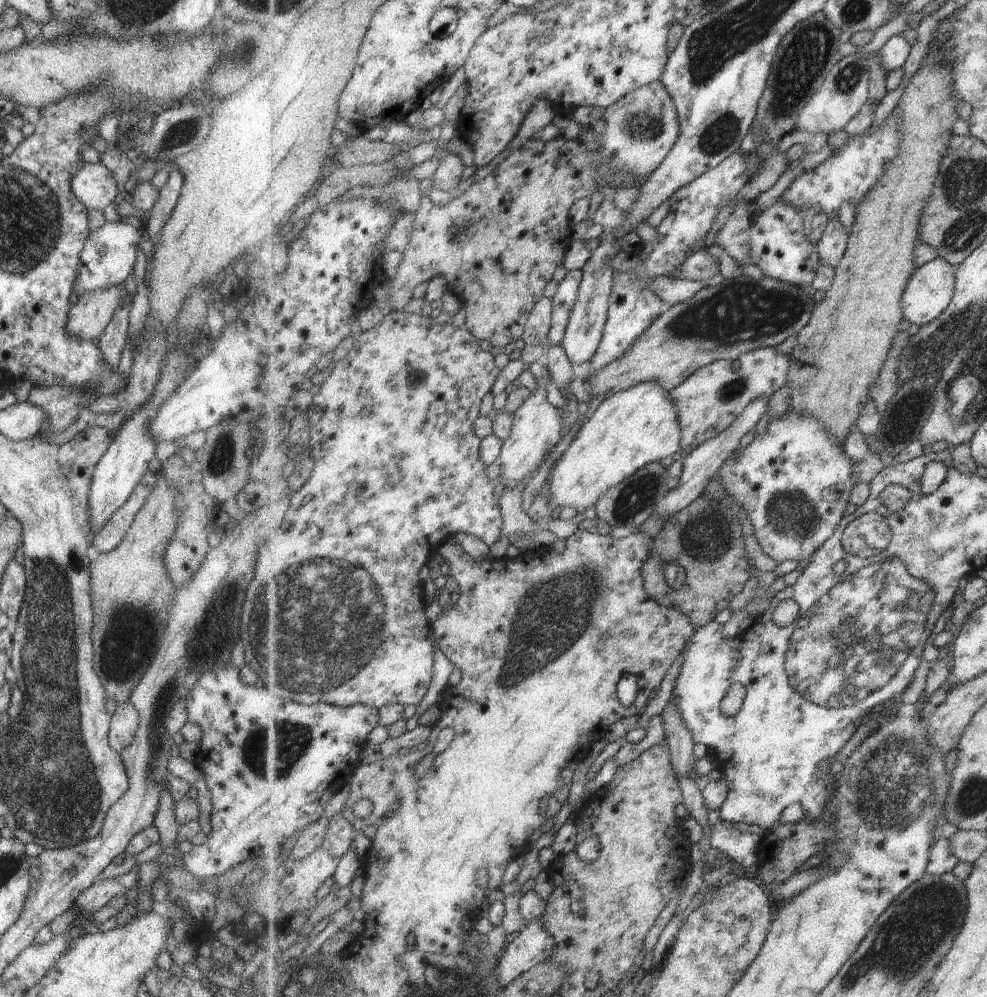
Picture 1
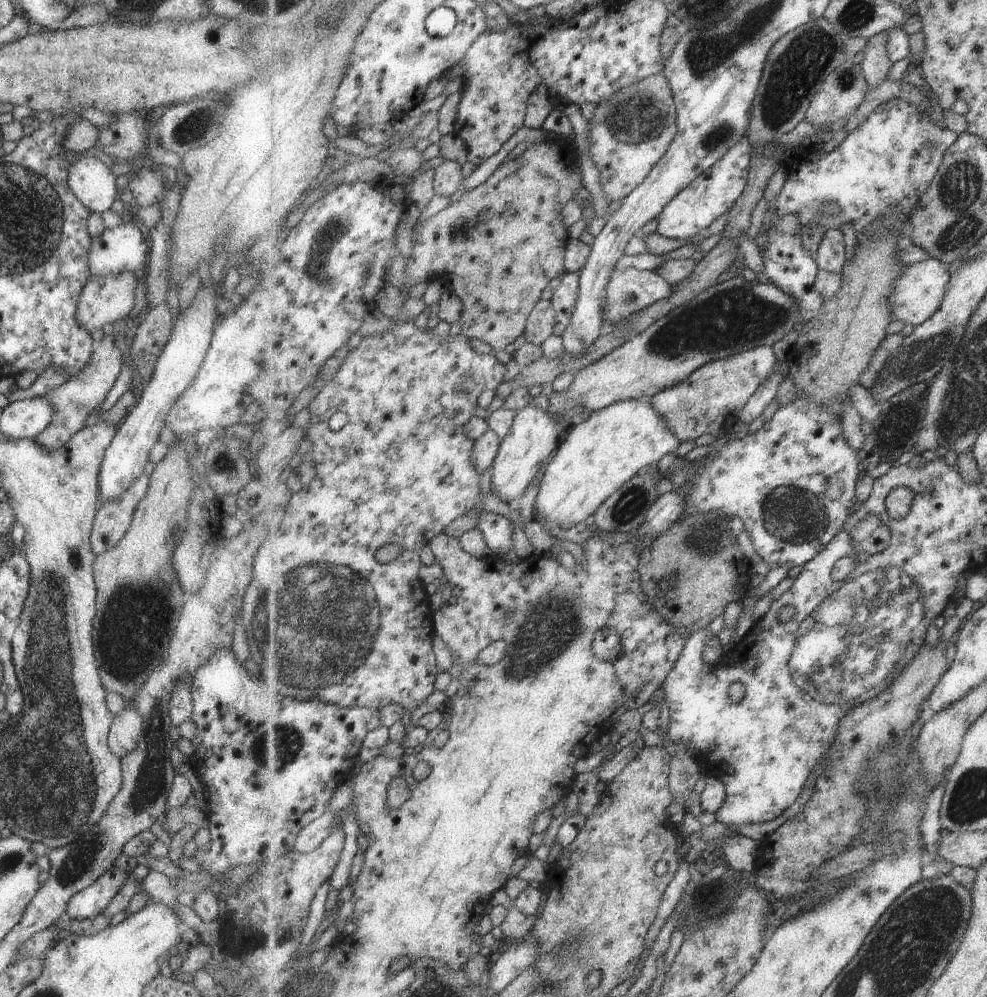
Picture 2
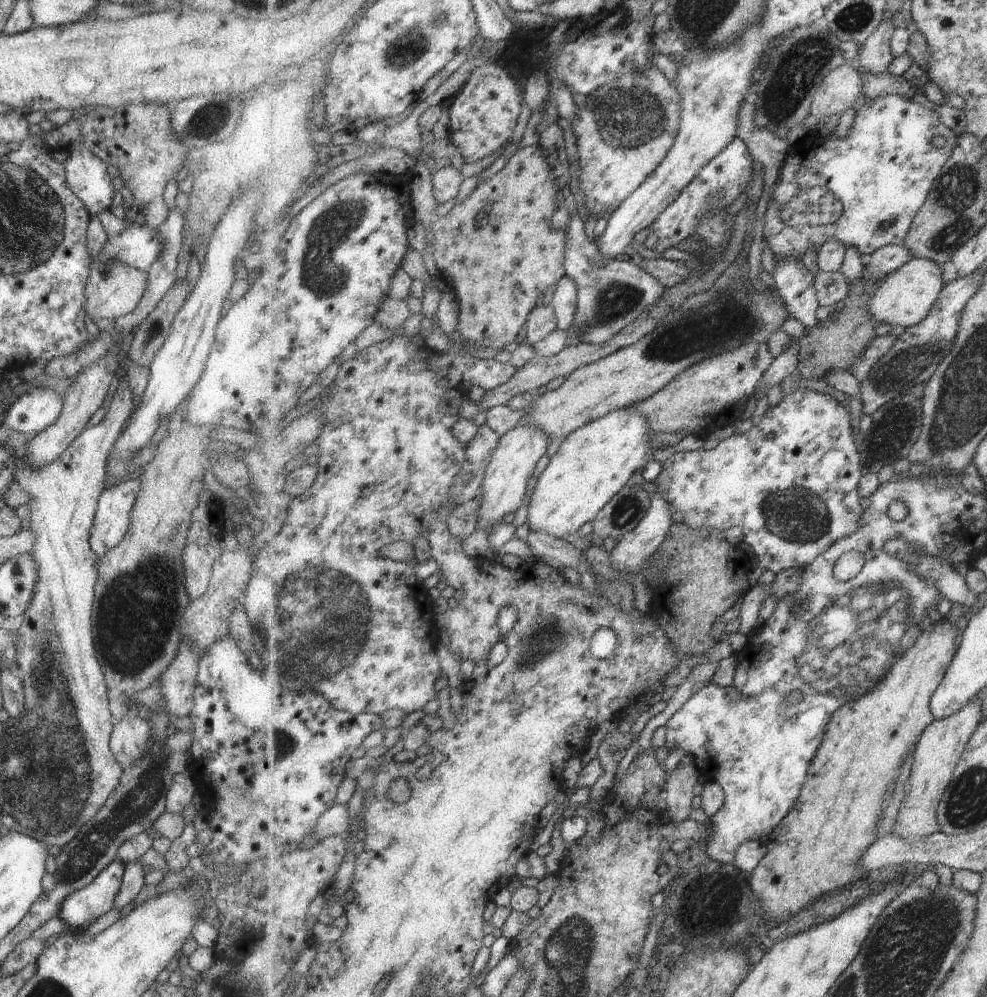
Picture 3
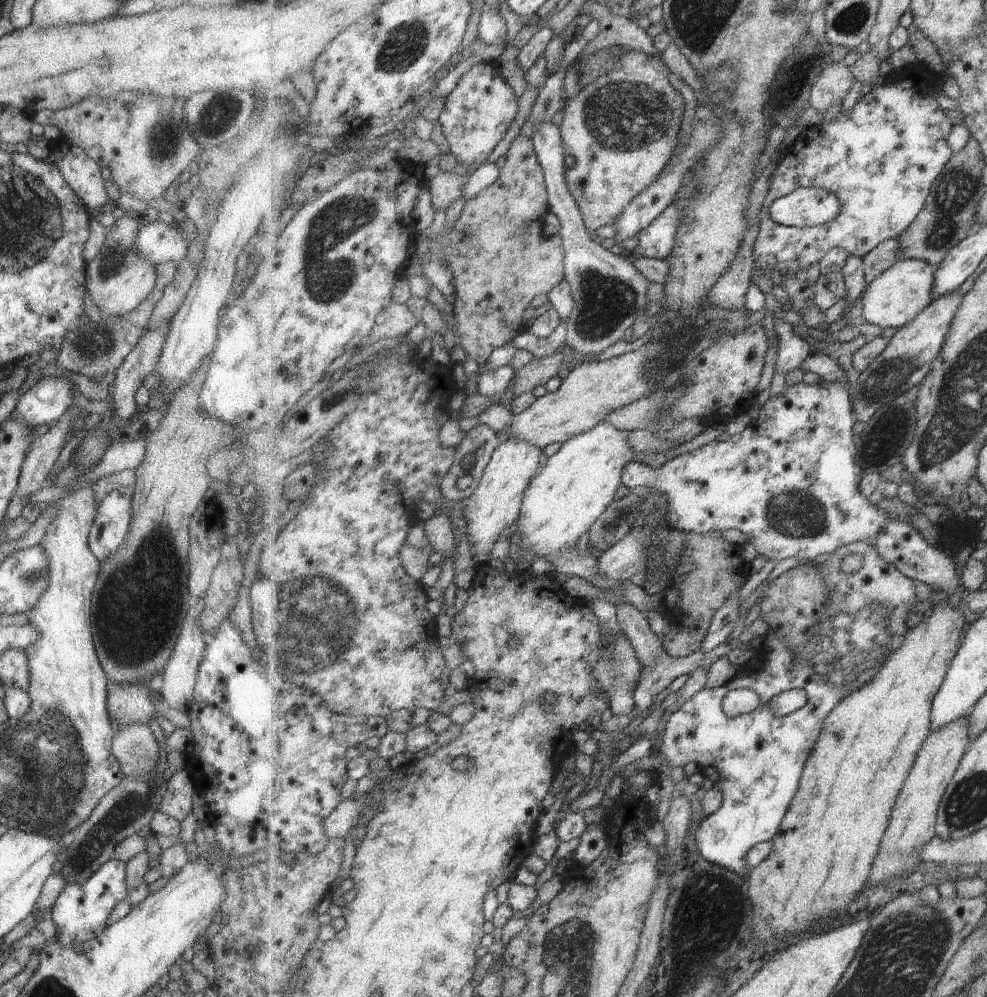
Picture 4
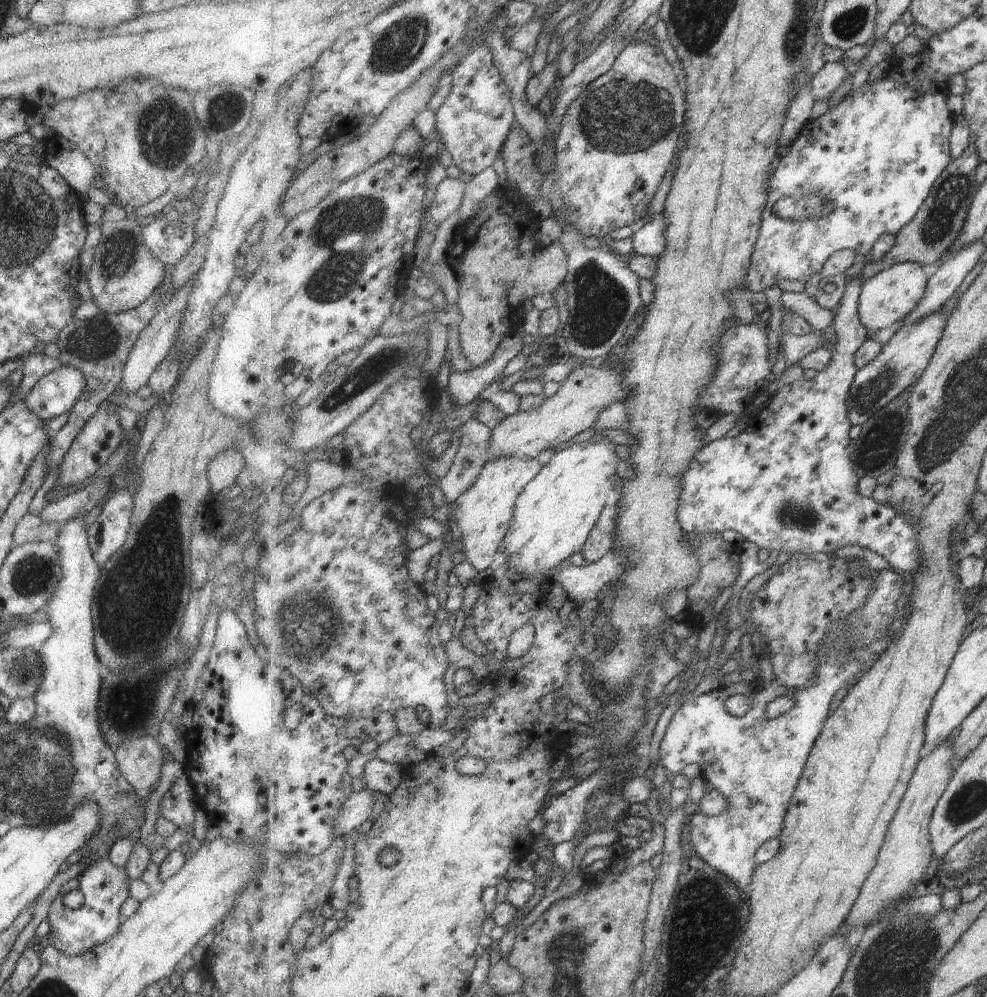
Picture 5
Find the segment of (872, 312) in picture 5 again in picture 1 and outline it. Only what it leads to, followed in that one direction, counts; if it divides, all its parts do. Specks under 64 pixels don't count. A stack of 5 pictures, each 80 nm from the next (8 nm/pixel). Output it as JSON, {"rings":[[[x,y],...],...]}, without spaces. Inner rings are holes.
{"rings":[[[940,256],[917,268],[911,275],[902,296],[904,318],[919,327],[937,320],[947,310],[949,304],[952,303],[956,287],[955,268]]]}

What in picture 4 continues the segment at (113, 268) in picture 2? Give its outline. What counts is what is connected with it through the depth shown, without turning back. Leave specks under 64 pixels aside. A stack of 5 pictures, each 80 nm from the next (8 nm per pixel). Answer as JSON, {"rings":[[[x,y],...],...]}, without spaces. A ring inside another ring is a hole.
{"rings":[[[157,220],[141,226],[134,240],[140,256],[154,265],[165,261],[180,261],[187,256],[188,243],[178,224]]]}

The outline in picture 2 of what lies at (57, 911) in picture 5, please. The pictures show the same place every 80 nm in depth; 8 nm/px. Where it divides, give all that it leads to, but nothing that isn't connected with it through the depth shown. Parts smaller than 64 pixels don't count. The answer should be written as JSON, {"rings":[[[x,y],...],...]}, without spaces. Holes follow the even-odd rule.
{"rings":[[[109,868],[101,876],[98,876],[89,886],[73,894],[66,904],[65,916],[72,919],[95,918],[103,912],[110,898],[124,883],[127,874]]]}

